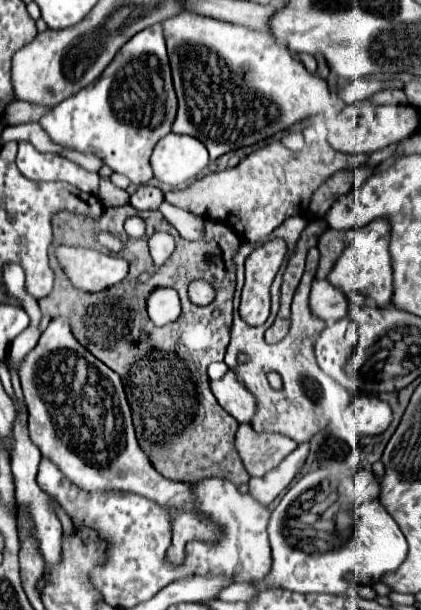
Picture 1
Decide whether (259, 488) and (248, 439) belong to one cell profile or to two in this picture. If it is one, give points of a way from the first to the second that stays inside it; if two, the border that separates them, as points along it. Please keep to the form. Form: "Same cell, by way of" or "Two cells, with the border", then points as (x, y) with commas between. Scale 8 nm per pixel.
Two cells, with the border (250, 478), (264, 477), (269, 471), (272, 471), (273, 469), (275, 469), (275, 467), (278, 467), (290, 454), (294, 453), (298, 445)

